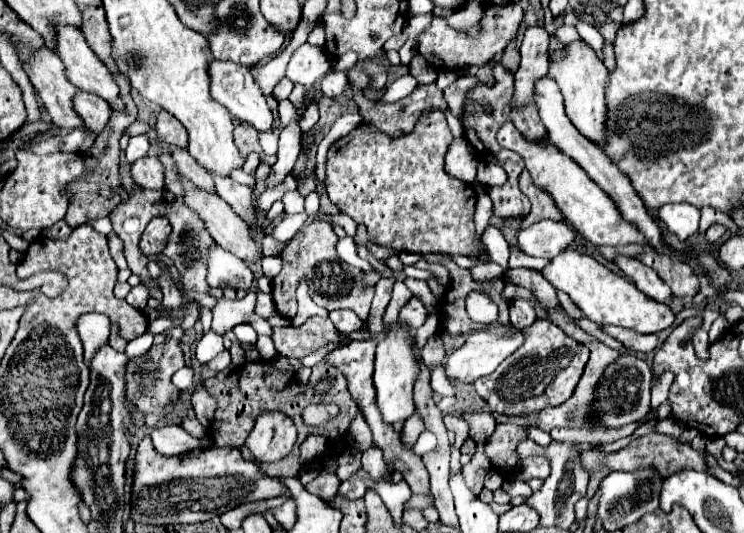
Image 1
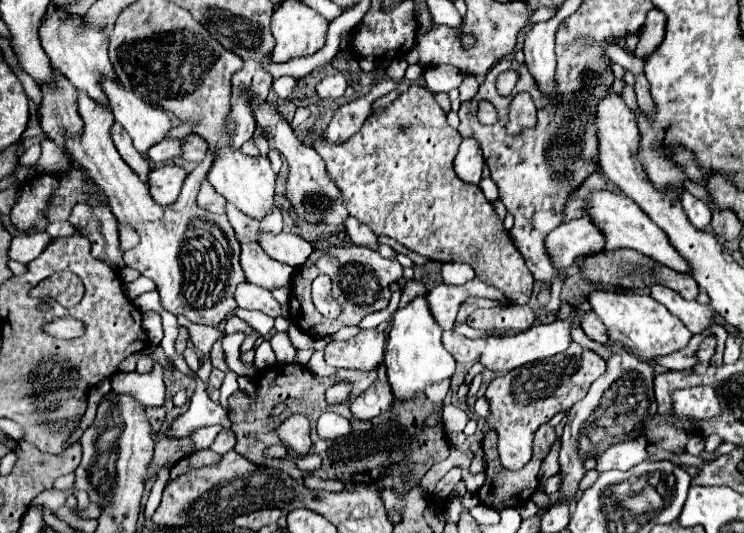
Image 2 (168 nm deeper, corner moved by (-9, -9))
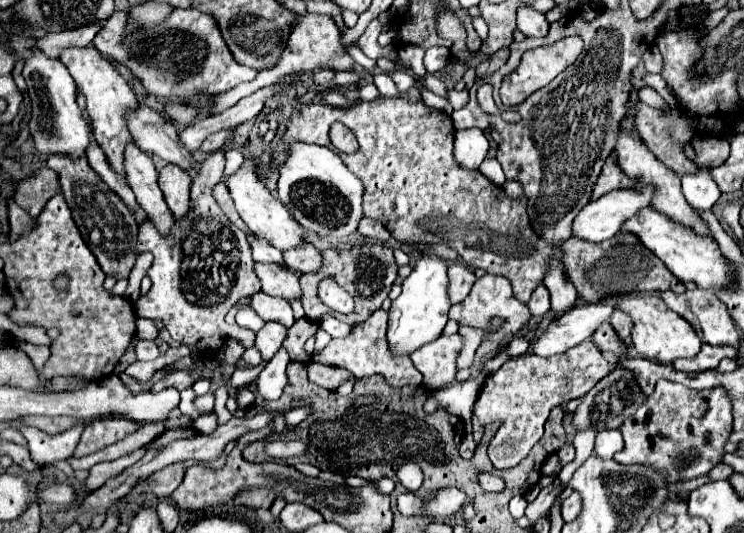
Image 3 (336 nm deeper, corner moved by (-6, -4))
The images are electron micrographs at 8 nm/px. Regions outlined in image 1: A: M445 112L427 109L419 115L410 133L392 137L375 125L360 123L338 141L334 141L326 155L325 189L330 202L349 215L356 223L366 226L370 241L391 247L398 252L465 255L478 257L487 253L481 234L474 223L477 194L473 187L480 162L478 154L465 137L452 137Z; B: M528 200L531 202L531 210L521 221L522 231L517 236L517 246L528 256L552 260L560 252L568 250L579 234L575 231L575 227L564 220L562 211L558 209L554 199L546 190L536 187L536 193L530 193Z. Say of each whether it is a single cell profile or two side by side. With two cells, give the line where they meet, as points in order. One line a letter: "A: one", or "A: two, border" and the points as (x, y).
A: two, border (454, 139), (447, 146), (444, 156), (444, 169), (455, 178), (472, 184)
B: two, border (563, 220), (544, 218), (522, 228)

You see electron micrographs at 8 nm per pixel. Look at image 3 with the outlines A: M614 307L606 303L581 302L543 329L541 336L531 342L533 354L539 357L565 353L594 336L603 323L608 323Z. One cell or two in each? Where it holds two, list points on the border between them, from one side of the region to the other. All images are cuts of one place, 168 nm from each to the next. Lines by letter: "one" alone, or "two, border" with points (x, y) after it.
A: one

